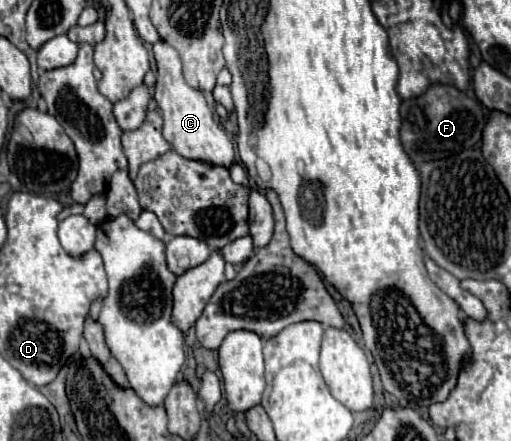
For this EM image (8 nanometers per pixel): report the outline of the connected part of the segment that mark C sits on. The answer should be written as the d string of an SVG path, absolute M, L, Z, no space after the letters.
M167 42L153 44L153 56L157 62L157 84L155 100L163 114L163 138L171 148L183 158L193 158L199 162L209 162L211 166L231 168L235 162L235 150L225 130L213 122L213 110L207 106L203 94L189 84L185 84L181 74L181 58L173 46Z

